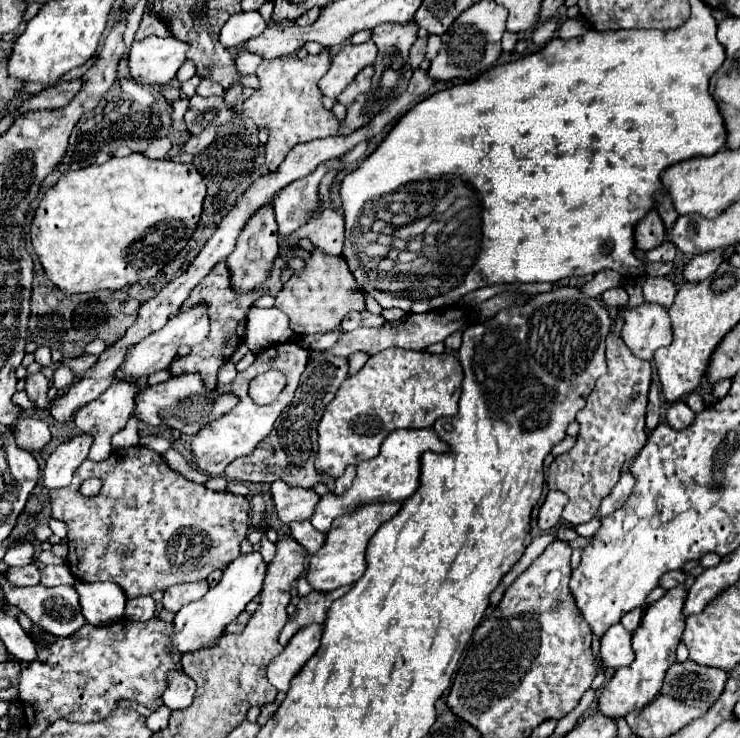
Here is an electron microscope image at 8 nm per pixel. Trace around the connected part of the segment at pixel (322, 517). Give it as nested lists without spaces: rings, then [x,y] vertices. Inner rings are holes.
[[[421,428],[421,430],[397,430],[391,432],[385,442],[381,444],[381,452],[367,460],[361,462],[357,466],[357,476],[351,484],[351,488],[343,494],[343,496],[335,496],[331,492],[327,492],[325,496],[321,496],[313,516],[311,516],[311,524],[321,530],[327,532],[331,528],[331,522],[337,516],[343,516],[347,512],[351,512],[355,506],[359,504],[369,504],[369,502],[403,502],[407,500],[417,488],[419,488],[419,476],[421,476],[421,456],[425,452],[447,452],[447,444],[441,442],[441,438],[437,436],[437,432],[433,428]]]

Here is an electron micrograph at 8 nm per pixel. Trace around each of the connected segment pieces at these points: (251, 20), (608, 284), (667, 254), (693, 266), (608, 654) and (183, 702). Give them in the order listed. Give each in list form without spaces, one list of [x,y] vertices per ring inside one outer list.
[[[239,12],[233,14],[221,28],[221,42],[227,48],[237,48],[249,38],[259,36],[265,28],[267,24],[259,12]]]
[[[601,270],[591,278],[591,282],[581,286],[581,292],[585,292],[585,296],[599,298],[607,288],[613,288],[613,286],[621,286],[621,274],[613,270]]]
[[[663,242],[661,246],[657,246],[657,248],[653,248],[653,250],[649,250],[649,252],[645,252],[645,256],[643,256],[643,260],[649,264],[649,262],[661,262],[662,261],[673,261],[675,258],[675,248],[673,248],[673,244],[669,244],[669,242]]]
[[[723,250],[717,252],[705,252],[691,258],[691,262],[685,266],[685,280],[687,282],[699,282],[709,278],[717,266],[723,262]]]
[[[613,624],[605,632],[601,638],[601,656],[611,670],[629,666],[633,662],[635,654],[631,648],[631,634],[623,628],[623,624]]]
[[[173,672],[169,676],[169,696],[163,696],[163,704],[169,710],[181,710],[193,704],[195,696],[195,684],[185,672]]]

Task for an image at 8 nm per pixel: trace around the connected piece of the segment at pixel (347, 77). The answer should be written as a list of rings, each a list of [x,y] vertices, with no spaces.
[[[371,40],[365,44],[359,44],[359,46],[353,46],[353,44],[343,46],[333,56],[329,72],[321,78],[319,90],[325,96],[335,100],[347,88],[347,84],[357,76],[357,72],[361,72],[365,66],[373,64],[375,58],[377,58],[377,46]]]

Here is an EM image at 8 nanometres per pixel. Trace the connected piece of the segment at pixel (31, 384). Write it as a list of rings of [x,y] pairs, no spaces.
[[[39,372],[33,376],[27,376],[27,396],[33,402],[35,410],[49,410],[49,400],[47,400],[47,390],[49,390],[49,380]]]

